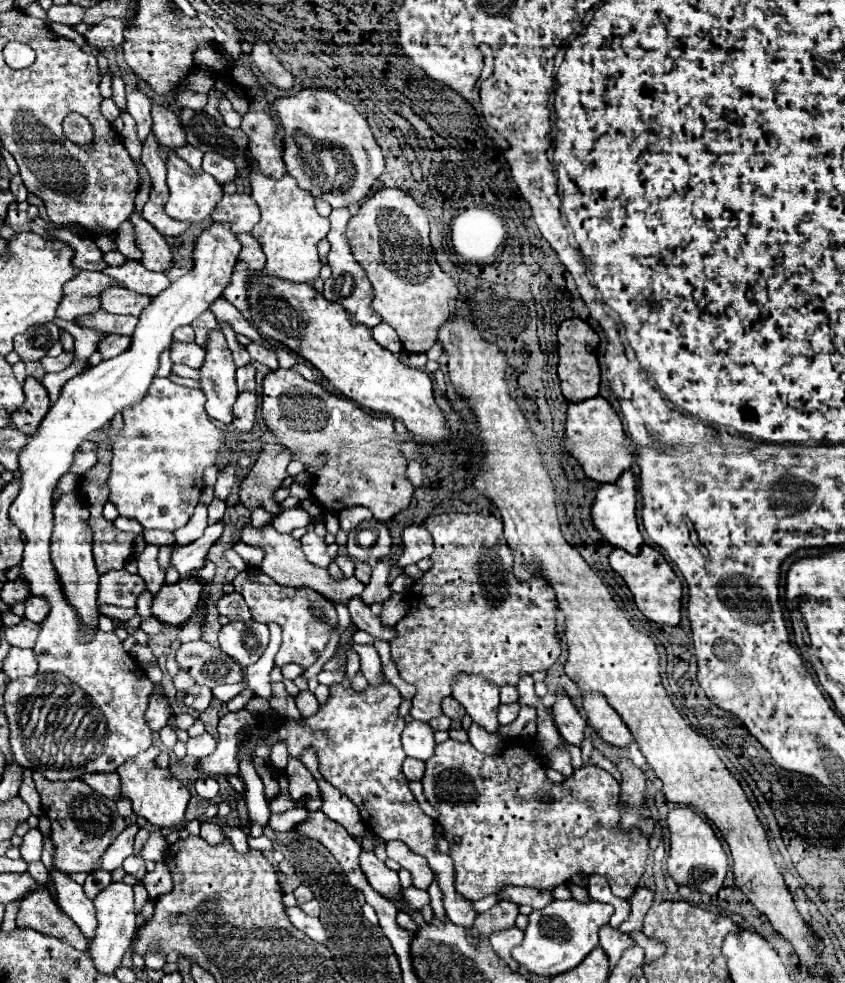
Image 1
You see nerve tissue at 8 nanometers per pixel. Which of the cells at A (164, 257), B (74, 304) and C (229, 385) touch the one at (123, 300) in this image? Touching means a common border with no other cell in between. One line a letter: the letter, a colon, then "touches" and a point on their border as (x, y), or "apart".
A: apart
B: touches (102, 291)
C: apart

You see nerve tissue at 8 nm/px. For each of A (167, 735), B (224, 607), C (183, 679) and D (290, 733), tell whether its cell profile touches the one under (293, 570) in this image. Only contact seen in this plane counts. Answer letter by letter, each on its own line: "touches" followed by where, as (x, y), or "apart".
A: apart
B: apart
C: apart
D: apart

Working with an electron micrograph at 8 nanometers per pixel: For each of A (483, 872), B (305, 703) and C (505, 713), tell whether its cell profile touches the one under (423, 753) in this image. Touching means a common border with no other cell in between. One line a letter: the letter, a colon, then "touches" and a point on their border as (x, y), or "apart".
A: touches (432, 753)
B: apart
C: apart

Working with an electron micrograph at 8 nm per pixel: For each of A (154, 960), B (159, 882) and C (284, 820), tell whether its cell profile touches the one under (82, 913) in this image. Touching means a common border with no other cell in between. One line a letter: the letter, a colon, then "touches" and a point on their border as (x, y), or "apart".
A: apart
B: apart
C: apart

